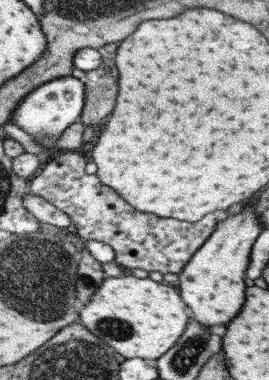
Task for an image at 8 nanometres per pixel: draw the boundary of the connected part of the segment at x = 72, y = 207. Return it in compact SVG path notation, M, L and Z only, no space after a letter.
M61 151L53 159L42 164L39 172L29 179L25 192L42 197L52 206L64 212L68 216L71 226L75 227L76 236L83 241L94 239L110 246L115 254L113 262L120 268L140 269L147 273L156 271L162 275L166 273L178 275L194 251L198 250L200 245L212 234L219 218L225 216L224 212L212 212L212 214L206 214L200 218L199 221L184 222L140 212L120 198L120 195L116 194L114 190L104 186L95 174L86 174L84 164L86 162L84 162L81 151Z

